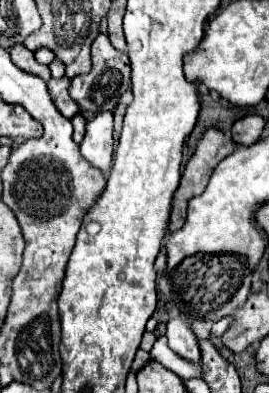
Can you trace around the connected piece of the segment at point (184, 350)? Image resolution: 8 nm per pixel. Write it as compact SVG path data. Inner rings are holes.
M177 315L167 321L167 341L169 347L179 353L181 357L189 361L201 361L201 349L199 349L199 339L193 333L189 321L183 315Z

